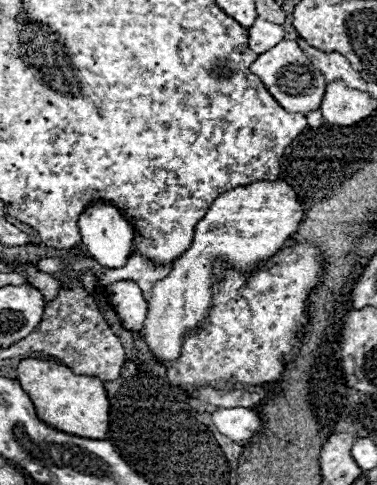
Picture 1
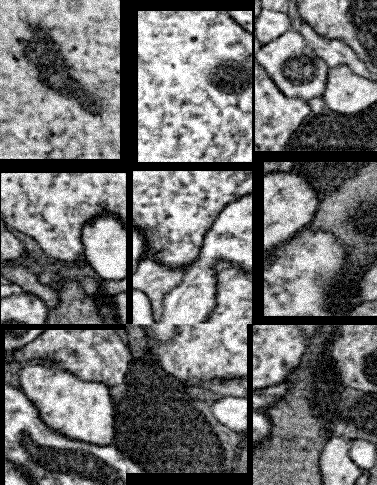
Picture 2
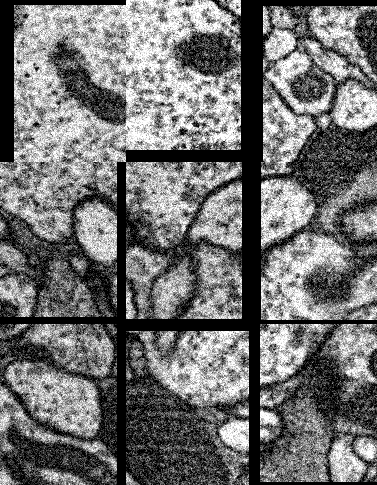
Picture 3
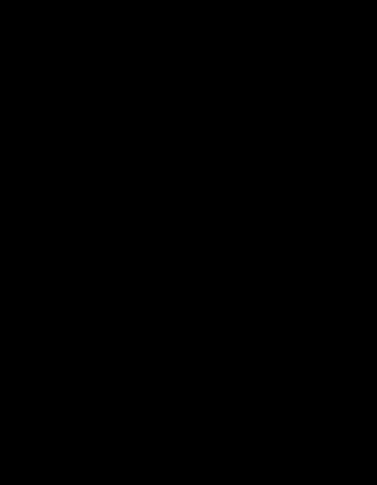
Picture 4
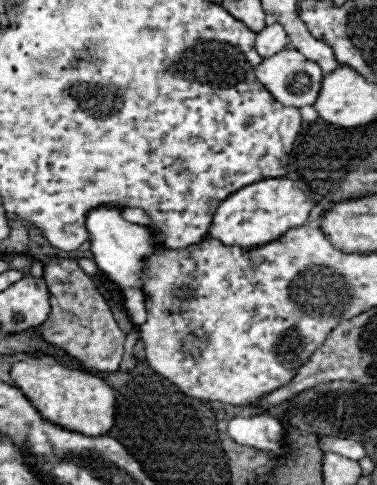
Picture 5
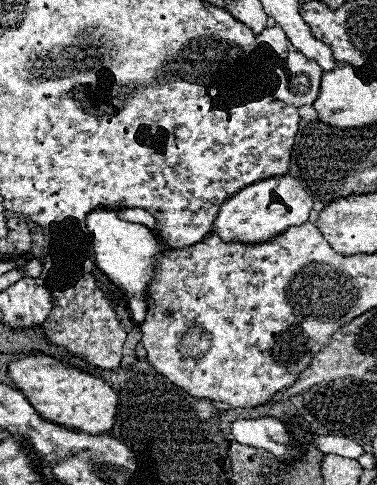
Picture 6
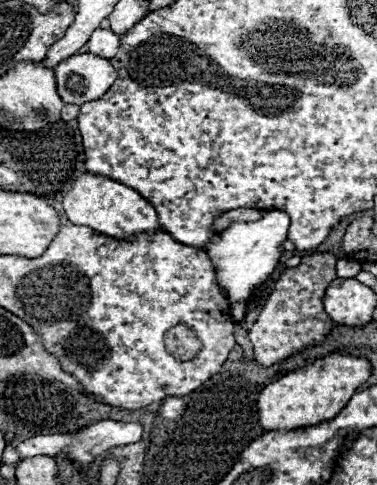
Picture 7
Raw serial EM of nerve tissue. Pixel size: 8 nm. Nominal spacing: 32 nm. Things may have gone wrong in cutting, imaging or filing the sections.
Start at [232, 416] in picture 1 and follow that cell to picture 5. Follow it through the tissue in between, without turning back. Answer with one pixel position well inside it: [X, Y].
[265, 433]

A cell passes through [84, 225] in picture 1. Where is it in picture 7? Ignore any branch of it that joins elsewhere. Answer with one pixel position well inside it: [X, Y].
[246, 253]

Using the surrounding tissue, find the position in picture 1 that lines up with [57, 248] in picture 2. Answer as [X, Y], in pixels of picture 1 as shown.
[56, 237]

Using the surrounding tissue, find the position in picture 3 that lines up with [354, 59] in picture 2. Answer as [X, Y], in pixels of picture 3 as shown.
[361, 76]

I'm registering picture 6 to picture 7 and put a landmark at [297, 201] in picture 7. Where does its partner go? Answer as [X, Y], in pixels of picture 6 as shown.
[79, 201]

